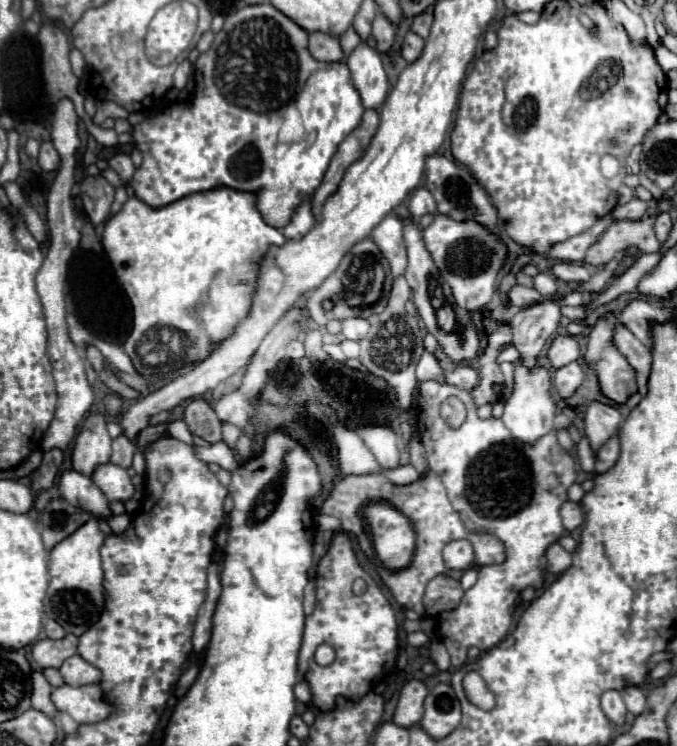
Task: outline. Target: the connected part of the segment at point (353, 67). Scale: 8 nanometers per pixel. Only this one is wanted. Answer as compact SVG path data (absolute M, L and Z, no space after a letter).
M361 42L347 56L347 66L351 70L353 84L359 90L365 108L379 110L389 90L389 80L385 74L381 54L371 44Z

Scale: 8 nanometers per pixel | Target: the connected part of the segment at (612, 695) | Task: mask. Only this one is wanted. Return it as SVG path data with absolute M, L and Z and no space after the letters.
M617 690L603 692L603 696L601 696L601 710L605 712L605 716L611 722L615 722L619 726L625 722L627 708L625 708L625 702L623 702L623 698L621 698L621 694Z

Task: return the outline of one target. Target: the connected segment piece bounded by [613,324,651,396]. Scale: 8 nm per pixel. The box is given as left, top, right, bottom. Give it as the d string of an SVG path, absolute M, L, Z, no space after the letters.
M623 324L615 326L613 344L627 358L631 368L635 370L637 388L639 388L639 394L643 396L647 392L647 378L649 378L649 372L651 372L651 352L649 352L649 348L643 346Z

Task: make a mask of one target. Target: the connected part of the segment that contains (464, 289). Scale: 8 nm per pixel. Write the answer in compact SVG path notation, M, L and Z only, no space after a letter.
M437 214L433 224L423 230L423 242L441 276L451 286L459 308L479 310L491 300L493 286L497 284L497 274L505 258L505 246L497 236L489 236L489 232L485 232L485 228L477 228L477 224L457 224L455 220Z

